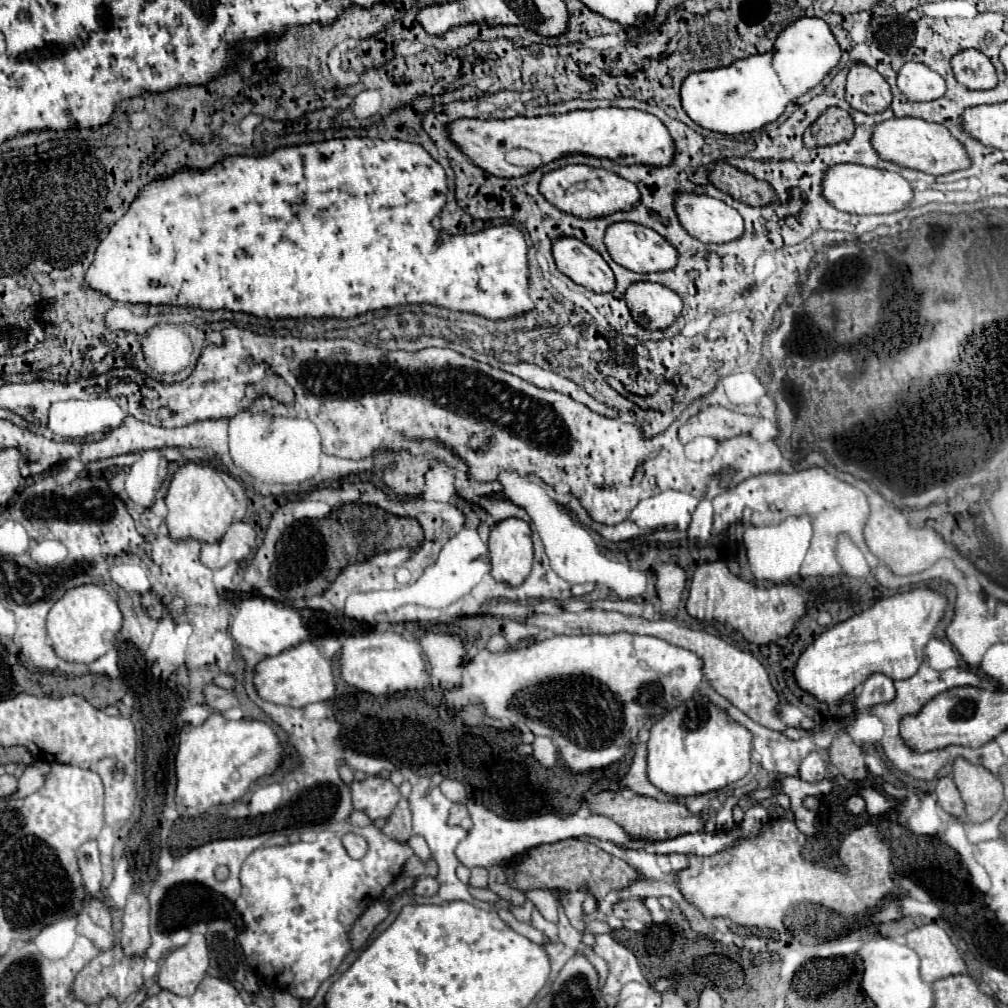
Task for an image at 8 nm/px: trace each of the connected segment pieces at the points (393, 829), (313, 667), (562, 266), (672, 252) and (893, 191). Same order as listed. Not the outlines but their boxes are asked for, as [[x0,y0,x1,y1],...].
[[383,797,413,843],[253,641,335,707],[553,239,615,293],[605,223,677,273],[823,163,913,215]]

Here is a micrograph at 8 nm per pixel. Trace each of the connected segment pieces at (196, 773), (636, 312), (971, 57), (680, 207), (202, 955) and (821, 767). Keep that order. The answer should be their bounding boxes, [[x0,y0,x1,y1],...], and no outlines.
[[175,713,283,813],[625,283,681,329],[951,49,997,91],[675,193,745,243],[159,933,209,995],[799,751,825,781]]

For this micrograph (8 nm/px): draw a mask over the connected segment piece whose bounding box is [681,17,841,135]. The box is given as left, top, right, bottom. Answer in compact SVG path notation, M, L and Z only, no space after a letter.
M803 17L789 25L775 41L775 47L771 53L763 55L753 55L747 59L739 59L731 63L729 67L719 67L713 71L701 71L701 73L691 73L681 87L681 101L683 109L687 115L701 125L703 129L717 131L717 133L727 133L727 135L739 135L739 133L749 133L757 131L763 125L775 121L785 107L795 101L799 95L811 91L815 85L823 81L823 77L839 63L841 59L841 49L837 39L833 37L829 25L823 19L817 17Z

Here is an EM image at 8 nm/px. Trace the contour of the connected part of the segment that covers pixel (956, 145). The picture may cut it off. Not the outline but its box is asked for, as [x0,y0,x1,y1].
[871,117,971,175]

